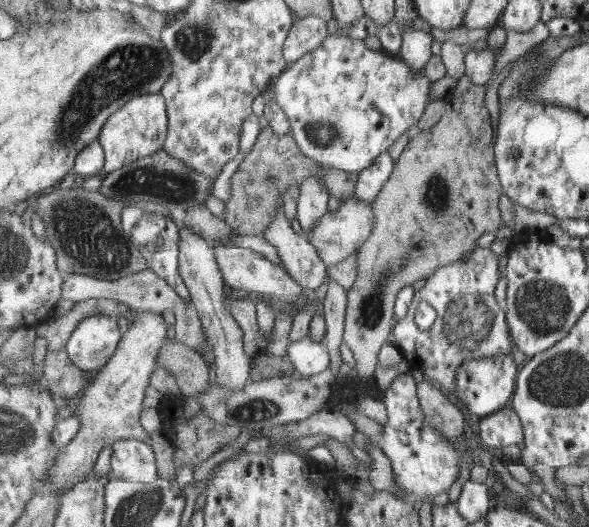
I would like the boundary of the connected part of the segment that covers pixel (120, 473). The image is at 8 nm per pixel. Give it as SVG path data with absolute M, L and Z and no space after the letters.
M122 439L111 448L110 477L134 484L158 481L158 463L150 444L136 439Z

